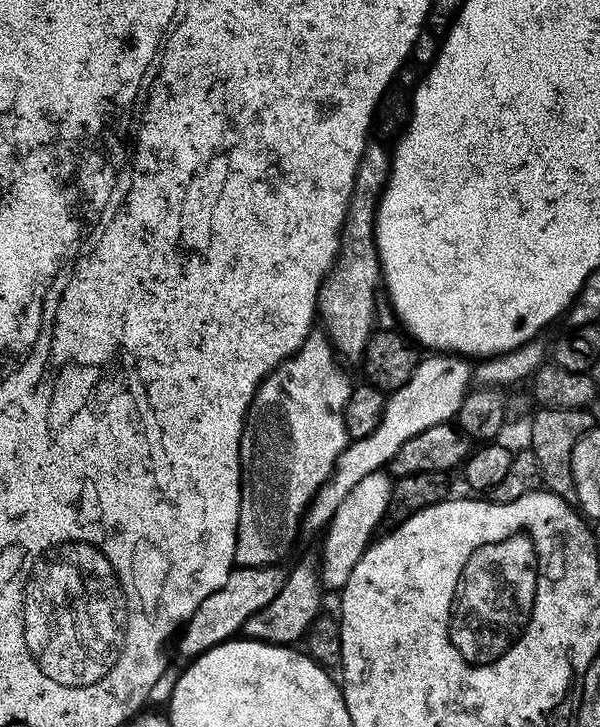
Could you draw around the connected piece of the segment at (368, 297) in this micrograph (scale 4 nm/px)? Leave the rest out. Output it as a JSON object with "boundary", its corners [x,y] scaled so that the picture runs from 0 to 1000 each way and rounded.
{"boundary":[[[617,193],[593,232],[580,298],[568,320],[567,351],[555,359],[552,373],[533,392],[528,433],[555,477],[572,494],[602,494],[627,448],[625,407],[637,385],[627,338],[627,286],[650,231],[652,216],[645,202]]]}

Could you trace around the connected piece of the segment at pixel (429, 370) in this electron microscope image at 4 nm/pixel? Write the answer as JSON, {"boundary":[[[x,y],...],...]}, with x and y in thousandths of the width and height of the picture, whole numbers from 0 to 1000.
{"boundary":[[[713,487],[708,495],[705,491],[683,517],[683,525],[645,546],[628,589],[613,601],[585,607],[560,631],[547,662],[527,675],[527,684],[507,704],[505,730],[538,733],[563,696],[570,696],[570,685],[577,685],[577,680],[583,680],[583,674],[590,674],[590,669],[610,657],[610,652],[632,649],[648,640],[670,608],[690,602],[690,597],[703,597],[703,591],[717,591],[717,586],[748,582],[788,532],[788,508],[775,491],[758,487]]]}

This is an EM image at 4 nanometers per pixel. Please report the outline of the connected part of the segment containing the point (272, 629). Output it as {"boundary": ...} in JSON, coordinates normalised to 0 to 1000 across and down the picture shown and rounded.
{"boundary":[[[507,765],[488,779],[487,787],[483,781],[457,828],[437,834],[430,845],[423,845],[407,857],[405,873],[415,880],[433,880],[438,886],[487,889],[495,884],[492,880],[505,882],[515,861],[535,846],[533,814],[537,816],[537,805],[528,766]]]}

